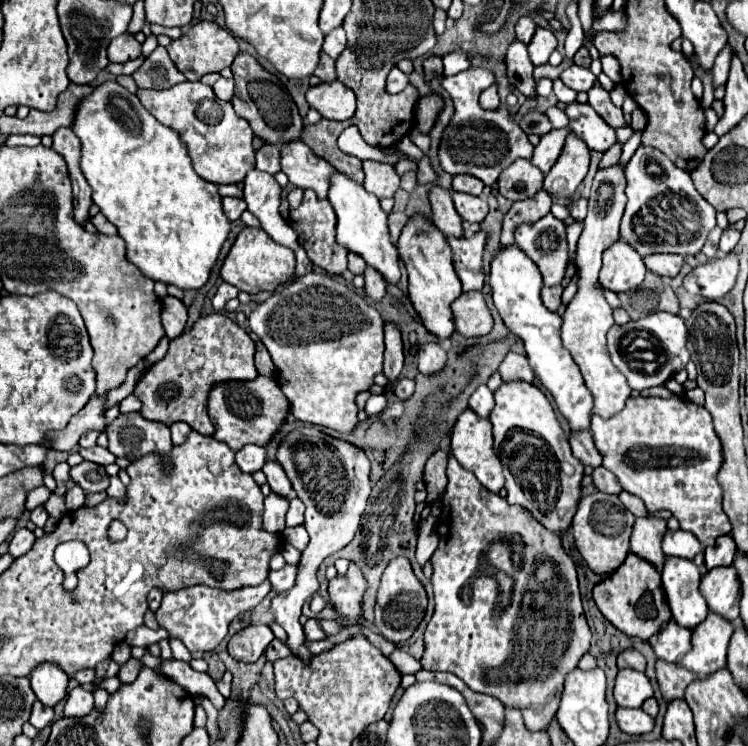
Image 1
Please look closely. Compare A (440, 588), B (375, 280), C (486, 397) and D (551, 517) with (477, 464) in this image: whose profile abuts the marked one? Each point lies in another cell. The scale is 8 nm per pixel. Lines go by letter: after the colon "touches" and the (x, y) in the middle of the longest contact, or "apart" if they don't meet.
A: touches (472, 473)
B: apart
C: touches (476, 413)
D: touches (495, 451)

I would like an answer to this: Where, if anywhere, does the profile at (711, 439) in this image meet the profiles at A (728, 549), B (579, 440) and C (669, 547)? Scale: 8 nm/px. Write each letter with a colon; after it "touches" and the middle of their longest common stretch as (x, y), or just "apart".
A: touches (716, 538)
B: touches (596, 446)
C: touches (694, 535)

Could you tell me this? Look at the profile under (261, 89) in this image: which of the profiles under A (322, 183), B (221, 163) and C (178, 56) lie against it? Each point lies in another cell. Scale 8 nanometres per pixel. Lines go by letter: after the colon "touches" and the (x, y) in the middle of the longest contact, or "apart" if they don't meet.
A: touches (290, 141)
B: touches (242, 118)
C: touches (234, 58)

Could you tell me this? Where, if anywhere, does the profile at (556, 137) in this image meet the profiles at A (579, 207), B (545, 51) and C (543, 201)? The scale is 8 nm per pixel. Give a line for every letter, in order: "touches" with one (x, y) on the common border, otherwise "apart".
A: apart
B: apart
C: apart

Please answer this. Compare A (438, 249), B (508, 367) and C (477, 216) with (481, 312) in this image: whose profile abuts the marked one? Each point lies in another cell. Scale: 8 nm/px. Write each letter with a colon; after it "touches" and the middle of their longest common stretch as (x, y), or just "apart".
A: touches (452, 311)
B: apart
C: apart

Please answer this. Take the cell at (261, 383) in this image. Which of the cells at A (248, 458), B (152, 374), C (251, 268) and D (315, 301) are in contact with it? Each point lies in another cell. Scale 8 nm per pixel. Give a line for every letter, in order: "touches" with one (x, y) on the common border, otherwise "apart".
A: touches (249, 443)
B: touches (208, 394)
C: apart
D: touches (283, 392)

